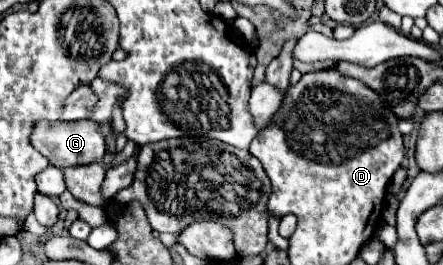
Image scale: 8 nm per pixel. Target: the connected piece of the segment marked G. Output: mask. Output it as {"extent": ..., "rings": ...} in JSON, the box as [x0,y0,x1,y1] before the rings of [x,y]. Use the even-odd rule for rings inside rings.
{"extent":[30,119,106,169],"rings":[[[42,119],[32,129],[30,139],[32,139],[32,145],[36,147],[36,151],[40,151],[50,161],[50,165],[54,165],[58,169],[66,169],[66,167],[74,167],[74,165],[88,165],[92,161],[102,161],[102,157],[106,153],[106,141],[104,141],[104,135],[100,133],[100,125],[92,123],[90,119],[72,121],[72,123],[64,123],[64,121],[48,123]]]}

